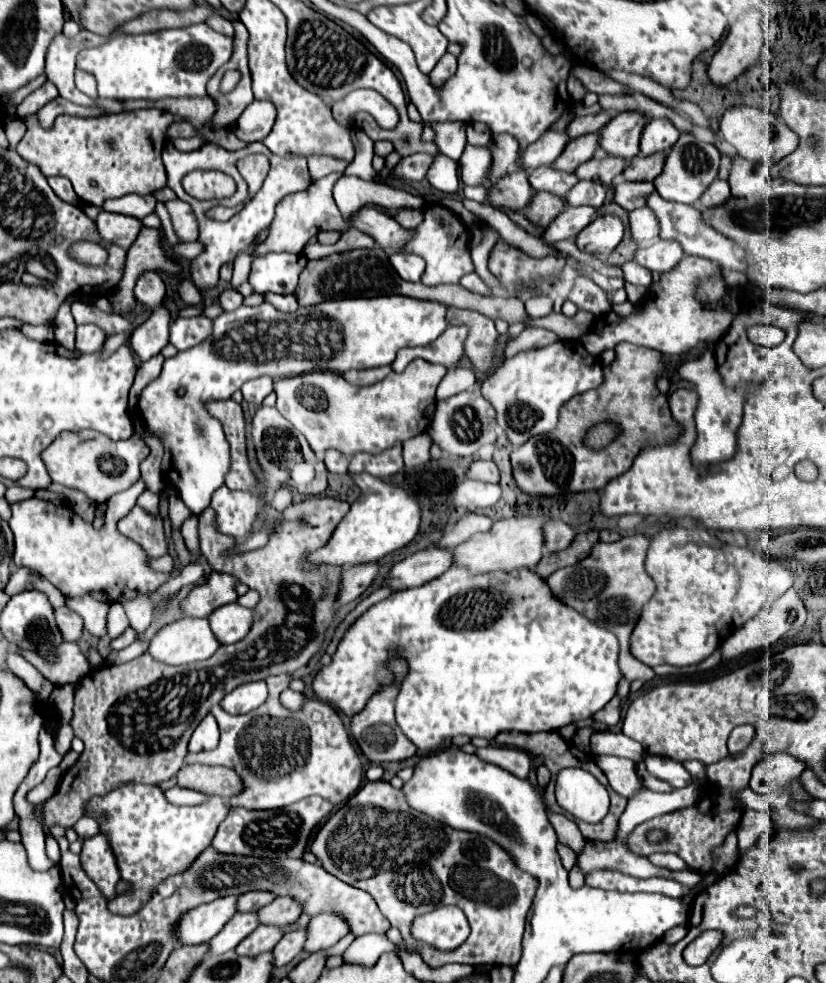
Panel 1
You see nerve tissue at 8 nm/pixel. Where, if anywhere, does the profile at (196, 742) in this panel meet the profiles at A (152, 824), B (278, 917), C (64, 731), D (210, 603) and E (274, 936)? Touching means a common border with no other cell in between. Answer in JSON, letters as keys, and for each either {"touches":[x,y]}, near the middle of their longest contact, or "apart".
{"A":"apart","B":"apart","C":"apart","D":"apart","E":"apart"}

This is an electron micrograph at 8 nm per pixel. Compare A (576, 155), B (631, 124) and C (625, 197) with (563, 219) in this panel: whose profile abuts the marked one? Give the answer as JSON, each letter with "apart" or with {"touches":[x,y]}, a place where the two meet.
{"A":"apart","B":"apart","C":"apart"}

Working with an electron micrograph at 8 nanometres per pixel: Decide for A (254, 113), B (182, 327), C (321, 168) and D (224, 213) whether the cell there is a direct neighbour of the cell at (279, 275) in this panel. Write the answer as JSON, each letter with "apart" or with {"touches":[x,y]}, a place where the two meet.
{"A":"apart","B":"apart","C":"apart","D":"apart"}

